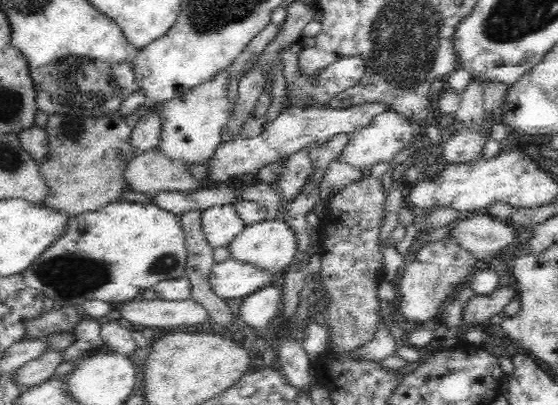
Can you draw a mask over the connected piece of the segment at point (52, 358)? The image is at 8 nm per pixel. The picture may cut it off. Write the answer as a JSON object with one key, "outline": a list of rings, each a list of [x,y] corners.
{"outline":[[[62,350],[44,351],[37,358],[27,361],[16,373],[16,384],[21,389],[34,387],[52,377],[55,369],[62,361]]]}

